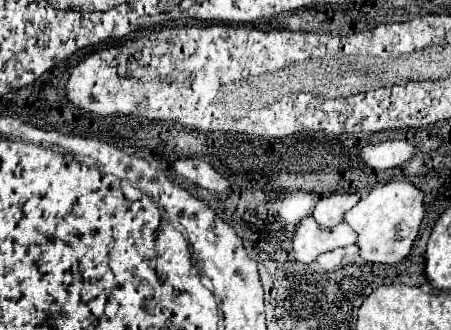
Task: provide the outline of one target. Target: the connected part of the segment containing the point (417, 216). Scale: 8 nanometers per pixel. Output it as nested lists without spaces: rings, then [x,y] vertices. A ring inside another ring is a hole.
[[[393,180],[373,188],[345,216],[345,222],[359,234],[361,258],[379,264],[399,264],[411,250],[425,216],[425,192],[407,180]]]

